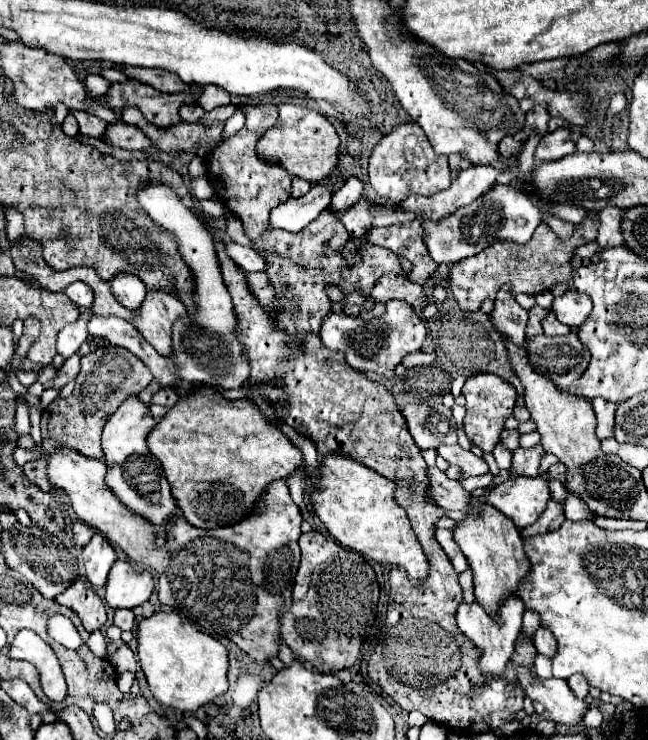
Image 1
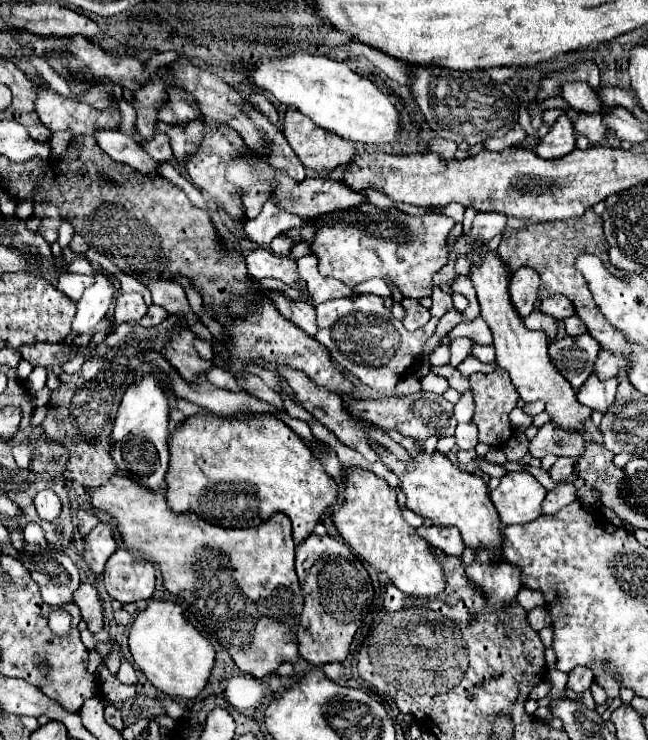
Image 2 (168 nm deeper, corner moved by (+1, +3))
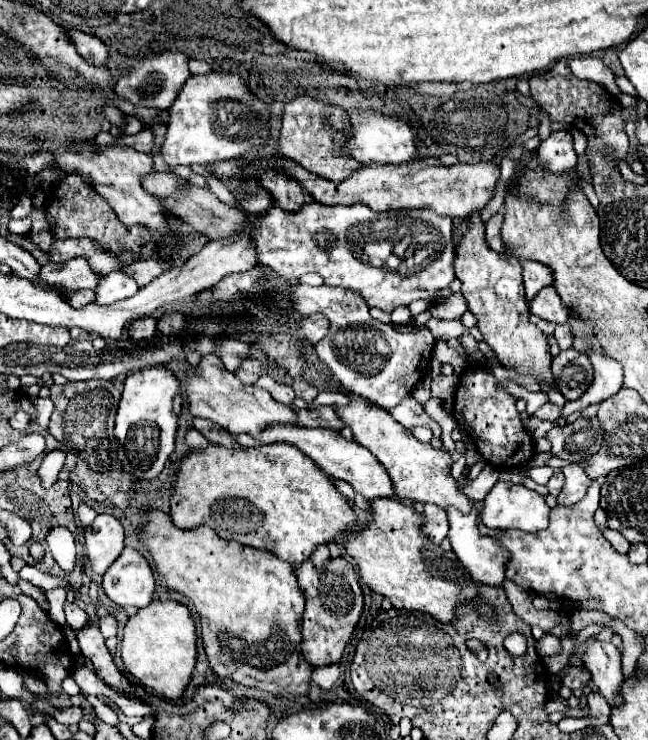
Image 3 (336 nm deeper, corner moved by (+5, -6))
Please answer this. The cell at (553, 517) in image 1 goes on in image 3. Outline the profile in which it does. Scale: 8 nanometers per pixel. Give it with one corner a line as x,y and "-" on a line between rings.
569,463
567,467
563,467
563,475
565,475
565,487
559,493
557,503
573,505
585,497
585,491
593,483
593,479
589,479
583,469
577,469
577,463

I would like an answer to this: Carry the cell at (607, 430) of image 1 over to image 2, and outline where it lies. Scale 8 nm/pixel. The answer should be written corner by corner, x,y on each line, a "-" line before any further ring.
589,376
587,382
581,386
581,390
577,392
577,400
589,406
591,410
599,410
605,414
615,400
617,384
619,384
617,378
599,380
597,376

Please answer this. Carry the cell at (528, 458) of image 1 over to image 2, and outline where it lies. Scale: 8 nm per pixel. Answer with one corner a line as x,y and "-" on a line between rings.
547,422
539,428
537,436
529,442
529,454
533,458
543,458
547,454
577,458
583,454
583,438
577,432
567,432

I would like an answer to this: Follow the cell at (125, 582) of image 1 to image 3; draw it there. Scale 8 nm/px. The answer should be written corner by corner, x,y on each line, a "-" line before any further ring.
125,547
119,559
103,575
103,589
107,597
121,607
147,607
153,599
155,577
147,559

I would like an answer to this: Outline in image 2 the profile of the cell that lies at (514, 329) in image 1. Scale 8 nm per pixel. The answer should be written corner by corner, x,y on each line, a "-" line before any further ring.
519,268
517,272
511,274
509,278
509,296
511,296
511,304
517,310
517,314
521,318
529,316
533,310
533,302
537,298
537,286
539,286
539,278
537,272
533,272
531,268

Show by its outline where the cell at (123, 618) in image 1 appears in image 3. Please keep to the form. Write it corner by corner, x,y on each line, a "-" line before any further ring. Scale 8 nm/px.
111,615
101,617
101,619
97,621
97,625
99,625
99,629
101,629
101,633
103,633
103,637
105,637
105,639
107,639
107,637
117,635
117,621
115,621

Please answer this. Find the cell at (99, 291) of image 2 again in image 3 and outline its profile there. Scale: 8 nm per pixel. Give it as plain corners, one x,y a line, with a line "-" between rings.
113,271
101,279
97,287
97,303
109,305
109,303
127,299
127,297
133,297
137,291
139,291
139,285
133,279
133,275

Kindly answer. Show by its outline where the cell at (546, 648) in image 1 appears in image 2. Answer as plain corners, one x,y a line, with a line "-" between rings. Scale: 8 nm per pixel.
535,608
529,612
529,624
533,630
543,630
547,626
551,626
551,618
549,618
549,610
545,608

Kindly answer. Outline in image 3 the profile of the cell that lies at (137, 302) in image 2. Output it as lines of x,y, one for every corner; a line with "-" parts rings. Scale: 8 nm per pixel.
143,317
131,323
129,327
129,337
135,341
143,341
149,339
157,333
157,319
155,317

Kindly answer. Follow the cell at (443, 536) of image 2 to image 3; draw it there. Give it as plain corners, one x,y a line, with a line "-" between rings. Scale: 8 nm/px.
429,503
425,505
423,515
425,515
425,525
423,525
425,537
429,537
433,543
441,543
449,533
449,521
447,521
445,509

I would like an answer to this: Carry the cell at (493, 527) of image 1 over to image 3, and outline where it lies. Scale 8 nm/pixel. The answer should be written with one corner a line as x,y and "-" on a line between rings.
347,393
349,405
335,407
335,413
341,417
345,425
353,429
353,439
367,447
381,465
385,465
387,473
391,475
393,487
397,497
409,499
409,501
421,501
421,503
435,503
439,507
457,507
463,513
471,509
471,501
457,489
455,479
451,477
451,457
445,451
433,449
429,443
417,441
409,429
405,429
401,423
397,423
391,413
383,407
371,405
369,399
357,397
355,393

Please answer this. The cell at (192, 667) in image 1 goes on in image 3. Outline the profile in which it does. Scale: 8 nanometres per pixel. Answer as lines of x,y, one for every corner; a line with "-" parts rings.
151,601
125,623
121,657
127,673
131,673
149,693
163,699
179,699
195,669
195,641
195,617
187,605
177,601

